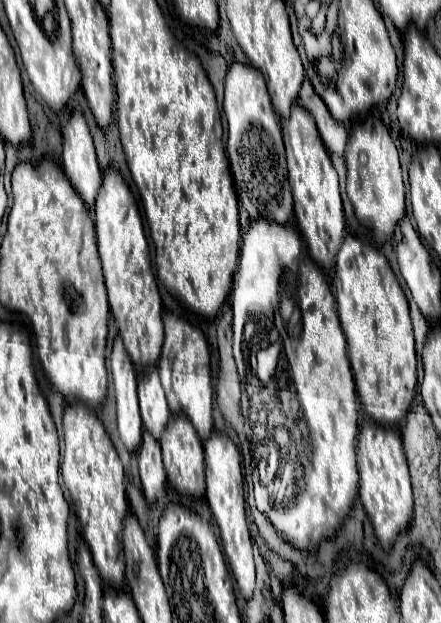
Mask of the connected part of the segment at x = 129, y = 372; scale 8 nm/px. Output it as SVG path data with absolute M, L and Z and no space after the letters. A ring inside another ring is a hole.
M117 337L113 343L111 373L117 395L119 435L127 449L137 451L143 435L143 421L139 415L139 401L137 401L137 371L125 351L121 337Z

